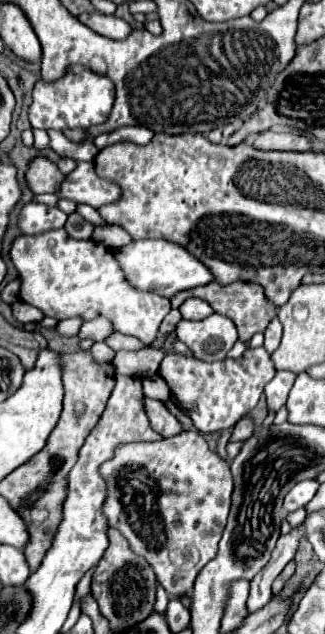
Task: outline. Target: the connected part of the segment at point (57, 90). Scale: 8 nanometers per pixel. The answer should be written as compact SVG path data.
M71 66L69 72L53 82L47 84L43 80L37 80L33 88L33 102L29 106L29 122L33 128L89 128L93 124L101 124L107 120L111 106L115 100L115 86L107 76L93 74L91 70L83 66Z

